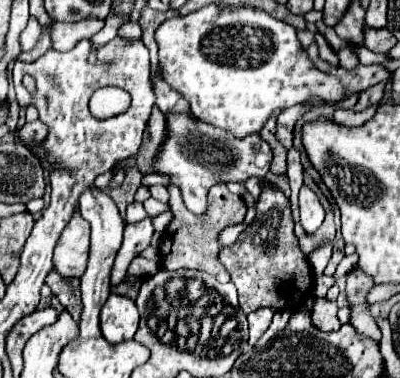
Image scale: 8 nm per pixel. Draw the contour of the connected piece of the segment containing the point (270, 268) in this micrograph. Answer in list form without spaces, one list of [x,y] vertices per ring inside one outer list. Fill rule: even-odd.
[[[263,181],[263,193],[257,201],[257,215],[253,223],[239,235],[239,239],[223,247],[219,253],[221,263],[231,273],[231,281],[239,293],[239,305],[243,313],[251,313],[259,307],[269,307],[273,311],[297,309],[303,297],[311,297],[313,275],[307,257],[301,253],[297,237],[293,233],[293,217],[289,199],[275,191],[267,181]]]

